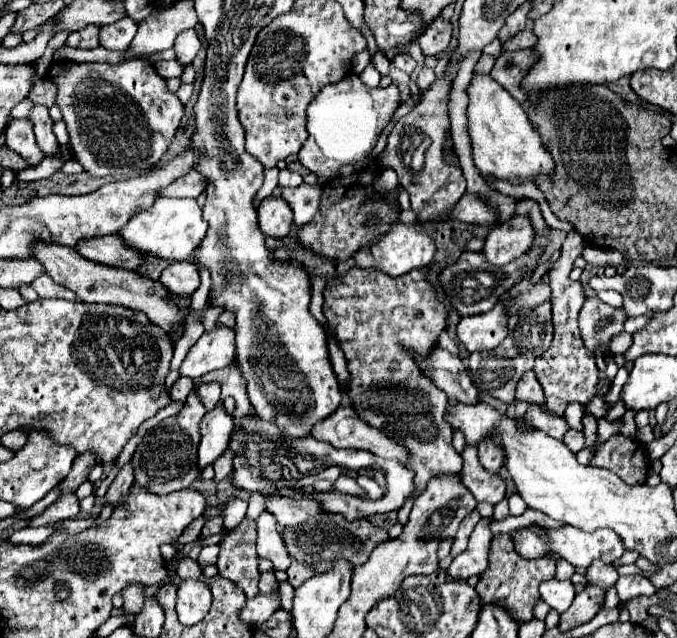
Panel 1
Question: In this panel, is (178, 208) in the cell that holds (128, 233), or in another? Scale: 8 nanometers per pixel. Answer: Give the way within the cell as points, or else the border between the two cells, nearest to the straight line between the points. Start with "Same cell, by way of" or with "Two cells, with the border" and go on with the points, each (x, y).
Same cell, by way of (160, 221), (177, 207)

